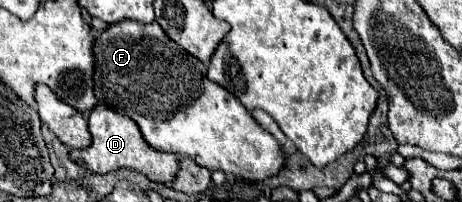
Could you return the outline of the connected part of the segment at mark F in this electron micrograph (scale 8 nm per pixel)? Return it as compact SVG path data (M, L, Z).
M121 20L121 24L111 24L103 30L93 44L95 56L95 98L99 104L129 116L141 130L145 142L161 152L171 152L177 156L187 156L207 170L223 170L225 174L235 174L237 178L259 182L279 172L283 166L283 150L277 140L265 132L253 116L239 104L239 100L221 88L219 84L207 80L207 68L201 60L193 58L179 44L175 44L163 28L153 24L137 24L135 20Z

